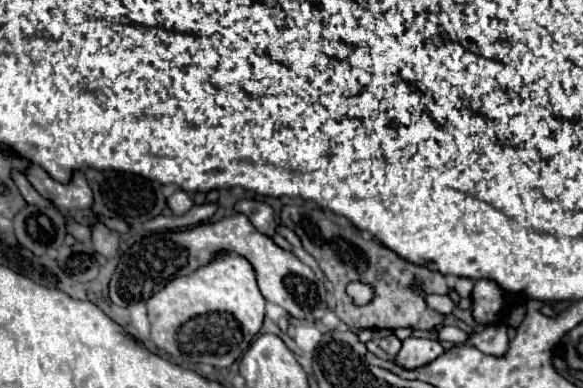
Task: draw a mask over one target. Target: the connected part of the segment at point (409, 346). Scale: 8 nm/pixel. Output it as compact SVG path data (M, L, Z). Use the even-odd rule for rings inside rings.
M408 338L404 340L402 350L396 356L396 362L404 368L420 368L432 360L436 360L444 352L438 340L428 338Z

